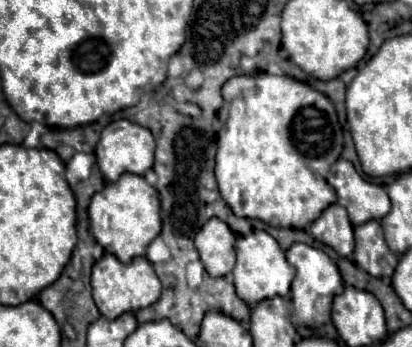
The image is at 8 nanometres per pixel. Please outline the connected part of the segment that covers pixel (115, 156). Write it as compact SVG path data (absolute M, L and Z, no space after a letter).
M117 120L117 122L111 122L107 128L103 128L99 144L95 148L99 170L107 182L115 182L125 172L143 176L153 166L153 154L155 154L153 134L147 128L133 124L129 120Z

